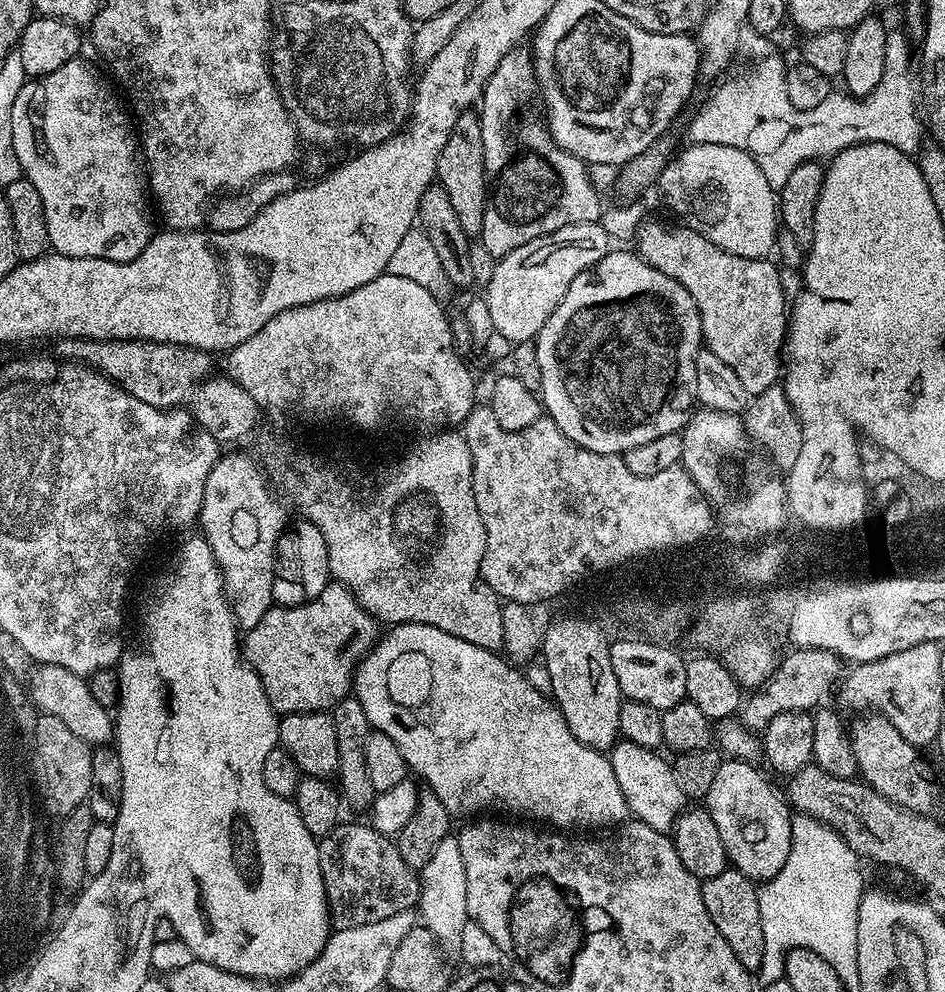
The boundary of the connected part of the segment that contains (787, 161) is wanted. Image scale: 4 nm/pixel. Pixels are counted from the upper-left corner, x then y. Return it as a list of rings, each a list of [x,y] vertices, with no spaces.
[[[744,24],[742,31],[739,34],[739,42],[741,44],[742,52],[746,55],[754,58],[759,58],[748,70],[728,79],[722,83],[716,90],[716,92],[709,98],[708,102],[701,108],[700,112],[691,120],[688,126],[688,138],[687,141],[693,144],[704,144],[704,145],[722,145],[722,146],[734,146],[736,149],[742,149],[744,152],[750,153],[759,164],[759,169],[762,170],[762,174],[765,174],[766,180],[770,182],[773,189],[780,189],[786,184],[786,181],[798,166],[805,163],[810,159],[820,160],[822,156],[830,158],[844,149],[848,149],[852,145],[868,144],[870,141],[882,142],[884,145],[892,145],[895,149],[902,150],[903,152],[914,154],[917,153],[922,142],[922,128],[920,126],[920,120],[918,118],[918,112],[916,110],[916,100],[918,104],[918,98],[914,96],[914,82],[912,80],[912,74],[910,72],[912,68],[912,50],[910,44],[904,33],[893,29],[889,33],[887,40],[887,56],[886,56],[886,68],[883,71],[882,81],[878,84],[875,90],[868,96],[855,97],[851,94],[847,94],[838,90],[834,90],[830,95],[827,96],[826,100],[819,106],[814,106],[811,110],[799,111],[796,106],[791,105],[790,96],[786,91],[785,74],[787,72],[787,63],[784,64],[783,58],[772,48],[772,40],[769,37],[758,35],[752,26]]]

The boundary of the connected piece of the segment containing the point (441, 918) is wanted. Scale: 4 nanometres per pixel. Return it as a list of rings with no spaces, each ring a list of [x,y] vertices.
[[[455,835],[443,836],[430,854],[430,862],[419,869],[420,899],[418,920],[436,939],[440,951],[445,954],[459,953],[462,946],[462,929],[470,923],[466,906],[466,866],[462,866],[462,850]]]

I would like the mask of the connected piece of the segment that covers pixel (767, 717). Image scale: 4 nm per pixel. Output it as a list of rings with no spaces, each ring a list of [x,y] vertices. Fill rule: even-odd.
[[[796,648],[792,650],[789,656],[785,655],[783,659],[781,659],[774,675],[771,676],[763,686],[755,689],[755,691],[749,695],[752,696],[749,700],[747,697],[747,699],[743,701],[742,719],[744,725],[753,730],[763,730],[779,712],[808,712],[809,710],[815,709],[817,705],[824,702],[819,702],[819,700],[826,699],[828,691],[830,691],[832,687],[832,691],[837,687],[838,681],[842,676],[840,664],[842,665],[841,657],[830,650],[822,650],[821,648]]]

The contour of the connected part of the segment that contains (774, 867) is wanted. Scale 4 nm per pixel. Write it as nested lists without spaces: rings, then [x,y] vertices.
[[[725,759],[708,791],[706,807],[718,826],[718,834],[722,834],[729,865],[746,878],[767,882],[790,858],[794,816],[785,797],[776,793],[775,786],[756,767],[746,760]]]

